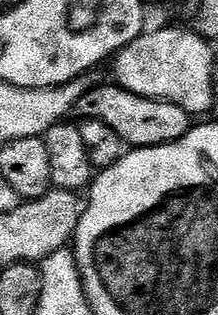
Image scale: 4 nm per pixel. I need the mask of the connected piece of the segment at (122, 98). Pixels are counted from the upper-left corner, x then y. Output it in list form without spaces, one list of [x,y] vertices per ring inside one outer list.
[[[117,83],[110,85],[95,84],[80,99],[76,110],[82,121],[100,119],[100,123],[112,127],[116,135],[127,146],[135,149],[151,149],[153,145],[167,145],[179,141],[192,128],[192,114],[184,111],[184,107],[176,107],[176,103],[157,101],[136,95],[132,91],[122,88]]]

